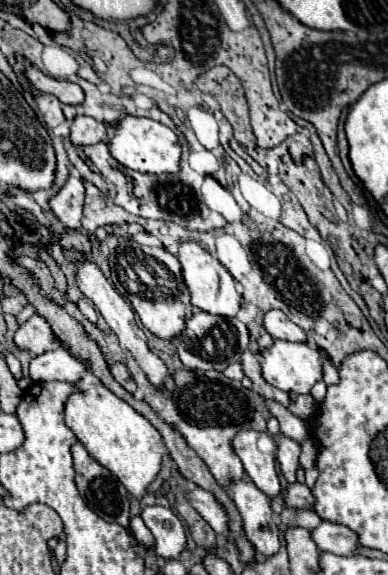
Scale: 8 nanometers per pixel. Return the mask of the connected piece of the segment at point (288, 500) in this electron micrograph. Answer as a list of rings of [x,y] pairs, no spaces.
[[[291,483],[287,487],[287,491],[285,491],[285,505],[311,509],[311,503],[313,503],[313,495],[311,495],[311,489],[307,485]]]

